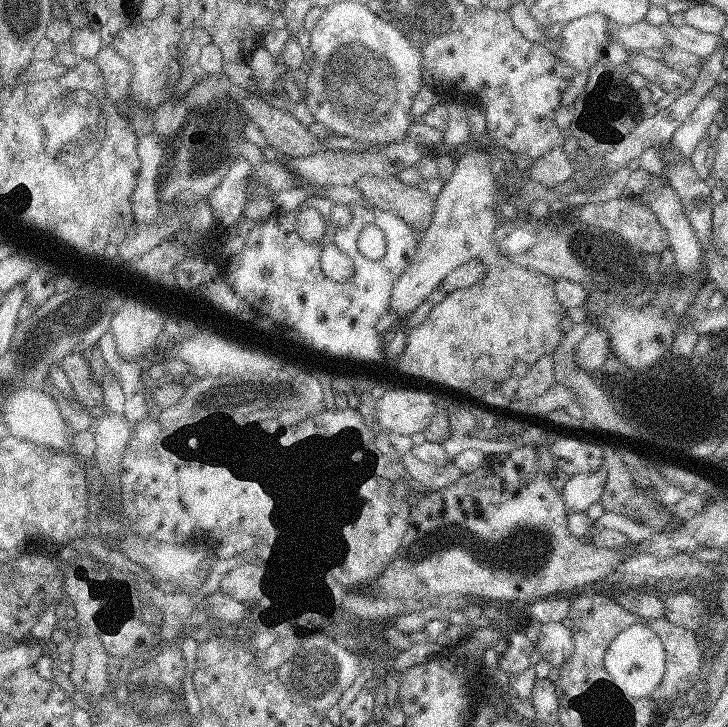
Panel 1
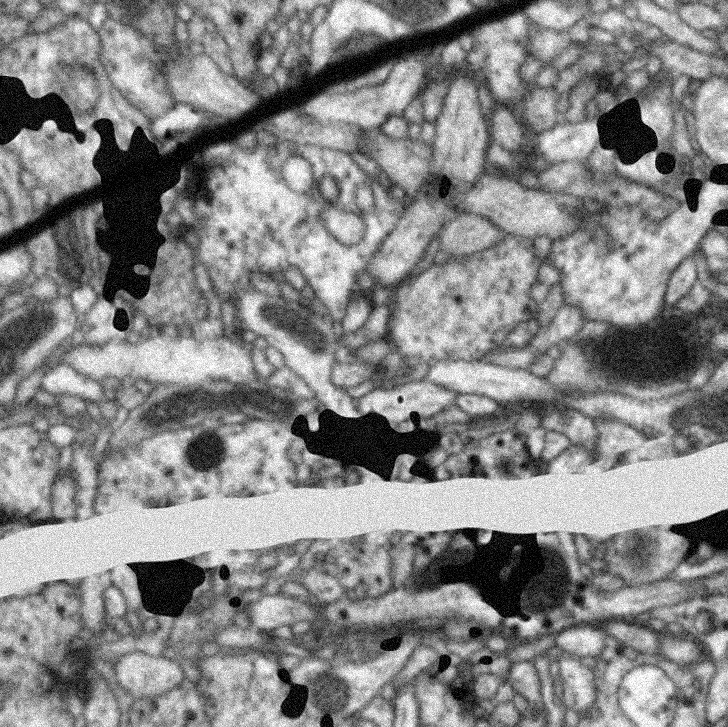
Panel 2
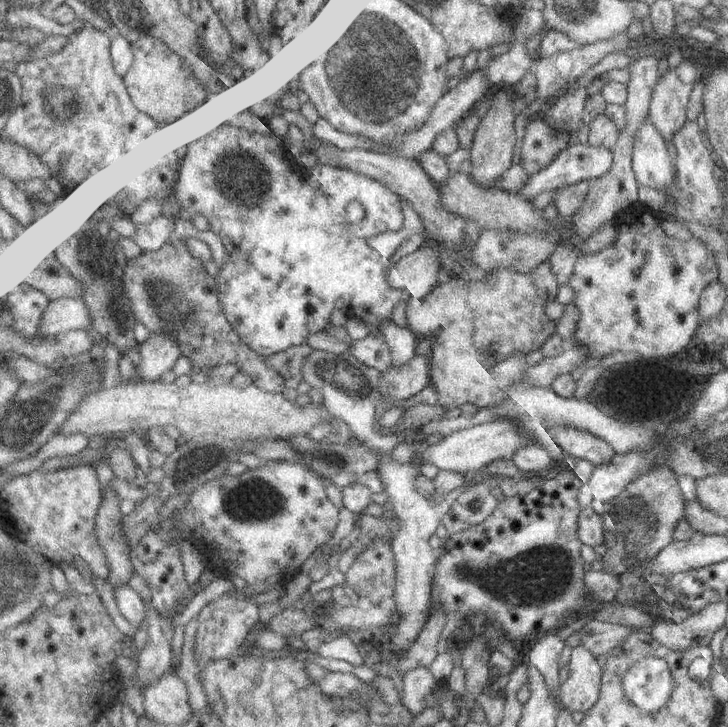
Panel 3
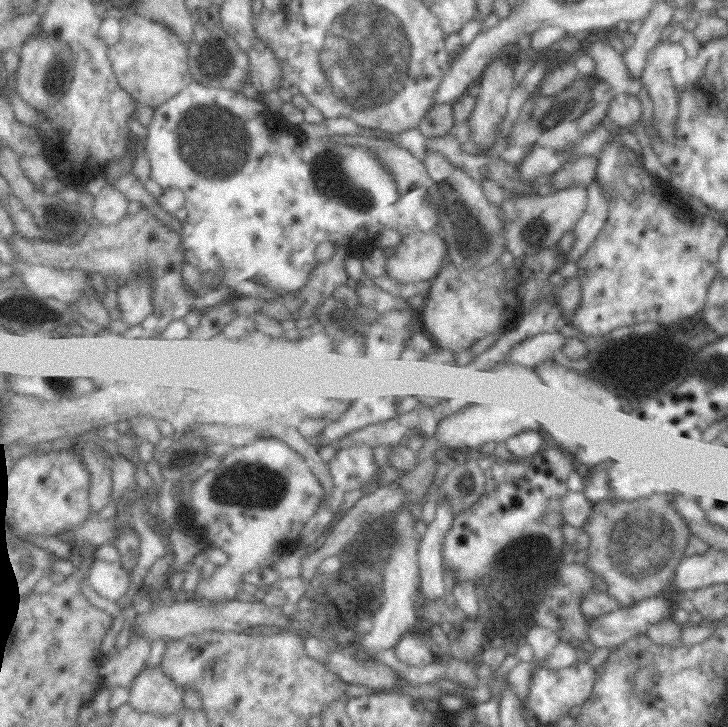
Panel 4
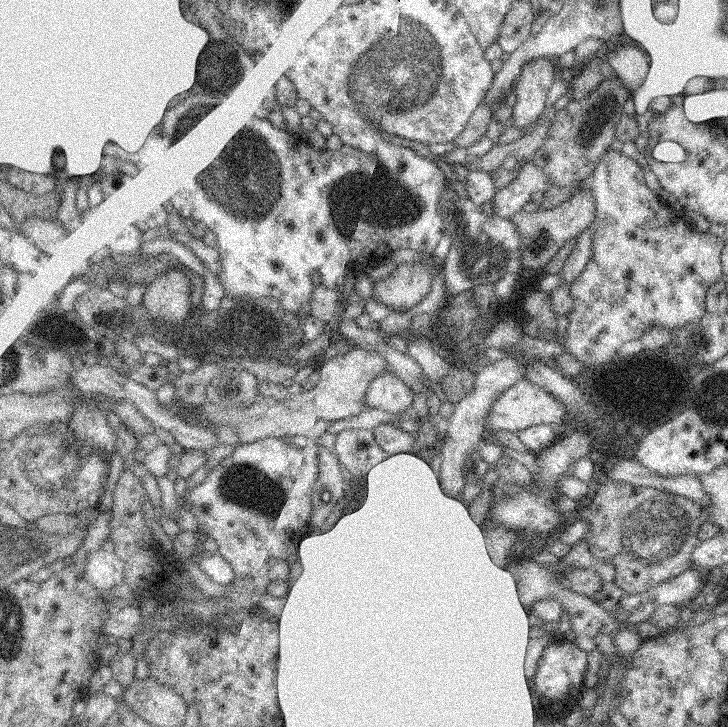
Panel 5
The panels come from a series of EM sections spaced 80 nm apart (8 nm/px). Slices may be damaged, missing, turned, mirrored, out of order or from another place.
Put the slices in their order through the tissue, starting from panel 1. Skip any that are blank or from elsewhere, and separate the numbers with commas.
1, 2, 3, 4, 5

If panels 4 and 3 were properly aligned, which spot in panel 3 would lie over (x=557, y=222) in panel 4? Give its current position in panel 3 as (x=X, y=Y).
(x=544, y=243)

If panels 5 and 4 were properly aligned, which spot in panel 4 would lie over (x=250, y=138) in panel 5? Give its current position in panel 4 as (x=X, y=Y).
(x=229, y=108)

